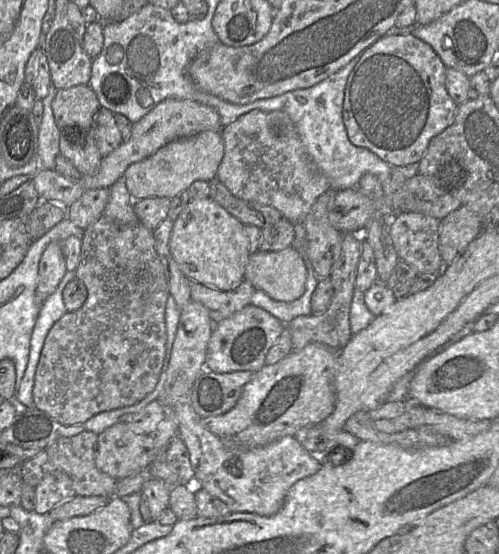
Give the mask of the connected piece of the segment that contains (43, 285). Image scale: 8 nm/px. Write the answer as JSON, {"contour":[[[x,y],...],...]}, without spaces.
{"contour":[[[62,241],[51,242],[39,262],[36,294],[40,303],[43,303],[56,290],[66,272]]]}

